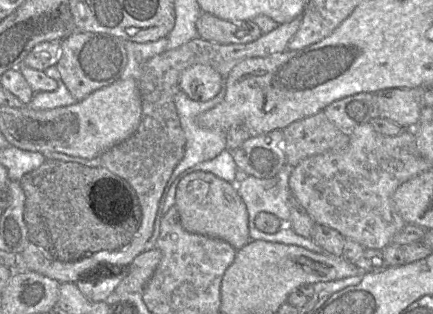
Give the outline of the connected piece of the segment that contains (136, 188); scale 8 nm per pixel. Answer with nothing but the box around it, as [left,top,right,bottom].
[18,17,301,283]

